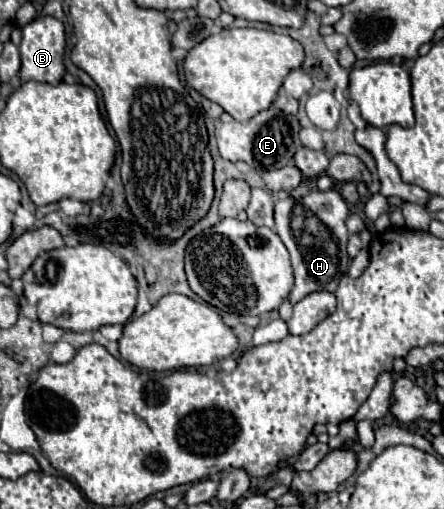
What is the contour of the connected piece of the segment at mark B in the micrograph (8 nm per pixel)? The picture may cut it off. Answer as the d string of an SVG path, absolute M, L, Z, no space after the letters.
M39 16L37 20L29 22L27 26L23 26L23 40L21 40L19 52L21 52L21 70L19 70L21 82L37 80L37 82L47 82L47 84L59 84L65 74L65 66L63 66L65 30L63 30L63 24L51 16Z

